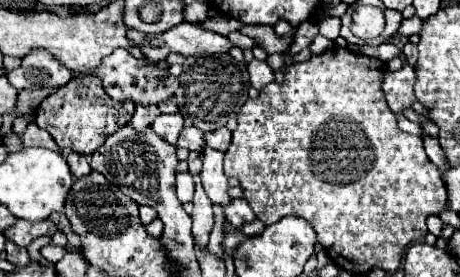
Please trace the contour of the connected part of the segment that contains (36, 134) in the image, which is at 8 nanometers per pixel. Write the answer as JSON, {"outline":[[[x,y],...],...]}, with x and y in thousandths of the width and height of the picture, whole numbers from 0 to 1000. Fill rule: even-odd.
{"outline":[[[76,444],[59,451],[59,466],[54,466],[54,480],[46,495],[50,495],[54,531],[102,531],[102,538],[115,538],[124,552],[137,552],[137,538],[124,531],[124,516],[115,509],[115,495],[98,466],[80,458]]]}

